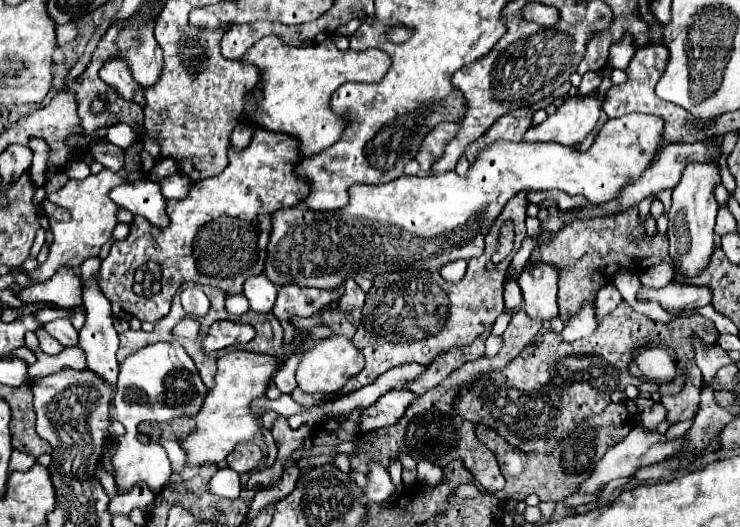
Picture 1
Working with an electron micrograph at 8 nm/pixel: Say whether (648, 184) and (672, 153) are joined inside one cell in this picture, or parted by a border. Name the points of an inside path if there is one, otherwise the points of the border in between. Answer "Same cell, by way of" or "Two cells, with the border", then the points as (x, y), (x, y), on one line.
Same cell, by way of (659, 170)

